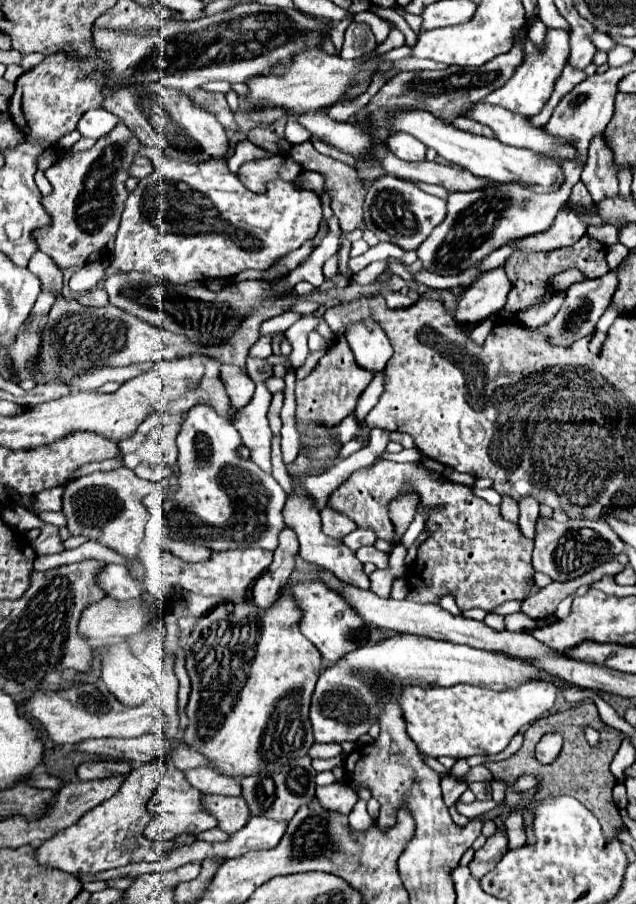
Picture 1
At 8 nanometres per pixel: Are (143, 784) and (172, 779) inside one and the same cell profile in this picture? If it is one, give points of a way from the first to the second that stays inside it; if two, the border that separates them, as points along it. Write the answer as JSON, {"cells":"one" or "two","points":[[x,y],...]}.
{"cells":"two","points":[[170,765],[162,773],[161,781],[158,783],[157,789],[149,798],[149,803],[147,804],[152,820],[147,824],[143,834],[150,839]]}

